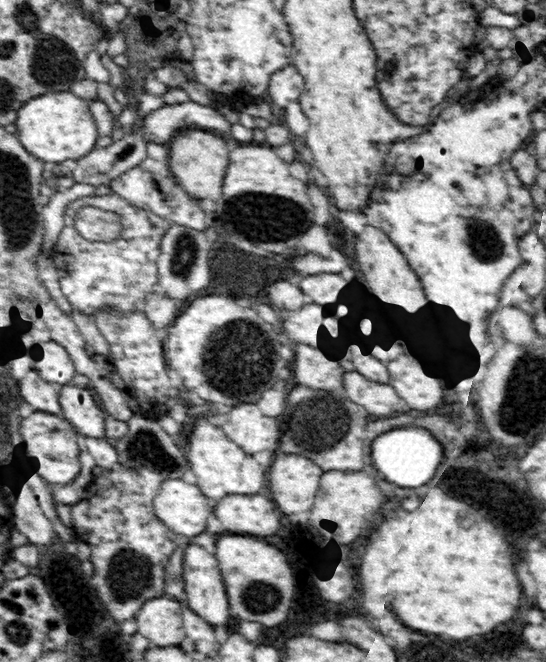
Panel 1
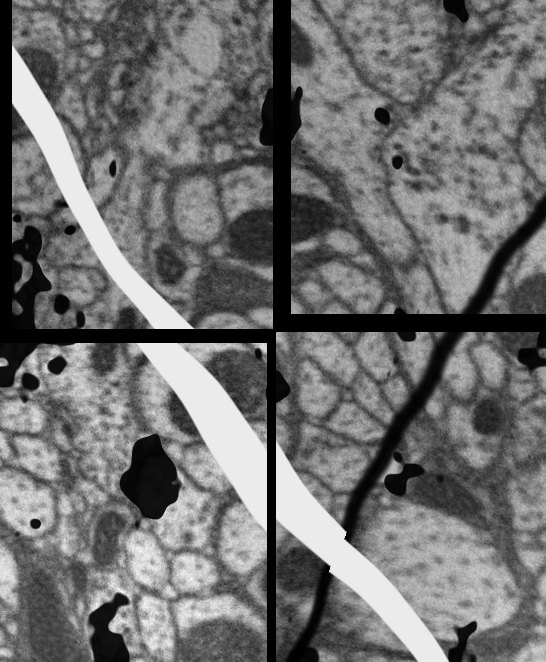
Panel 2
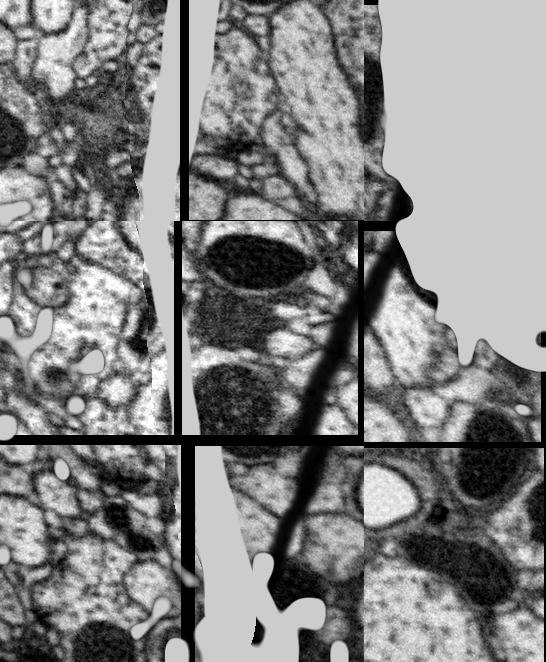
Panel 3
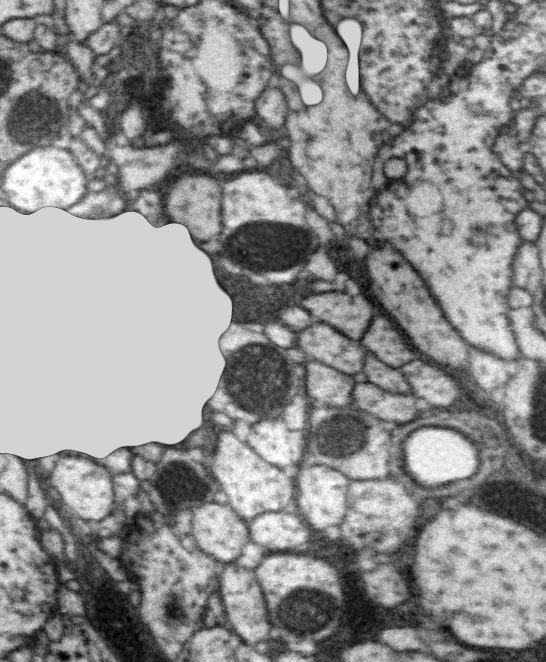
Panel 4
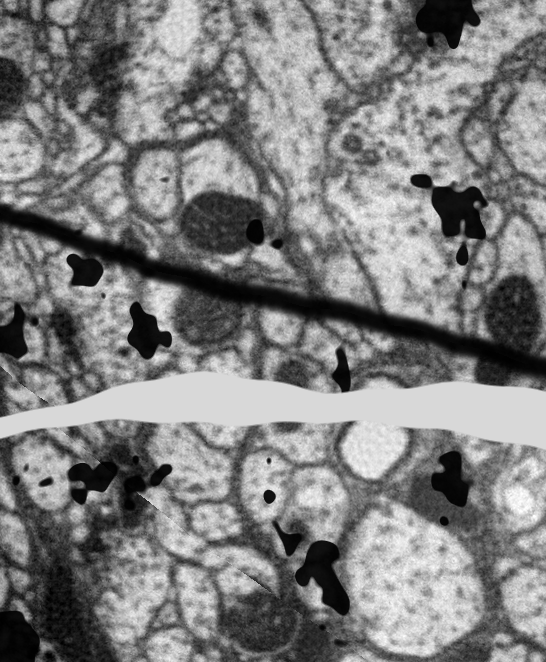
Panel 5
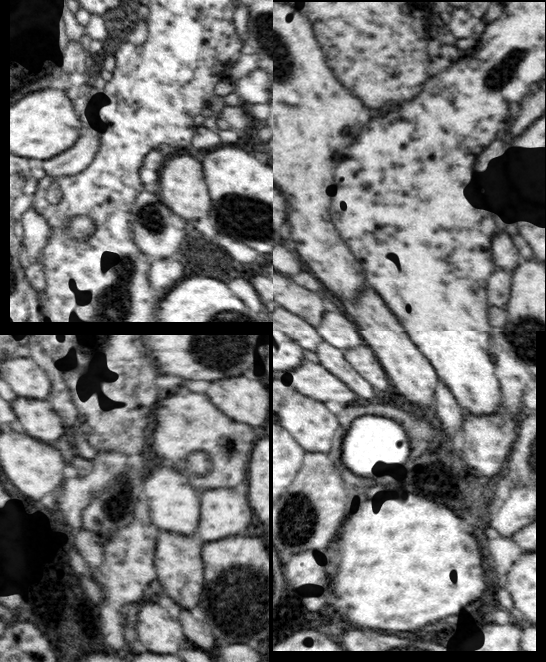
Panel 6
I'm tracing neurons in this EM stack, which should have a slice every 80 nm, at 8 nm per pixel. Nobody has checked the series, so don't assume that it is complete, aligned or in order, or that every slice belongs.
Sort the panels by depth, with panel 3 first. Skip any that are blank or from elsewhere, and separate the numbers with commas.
3, 1, 4, 5, 2, 6

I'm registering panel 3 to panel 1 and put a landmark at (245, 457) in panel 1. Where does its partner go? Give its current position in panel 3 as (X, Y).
(269, 513)

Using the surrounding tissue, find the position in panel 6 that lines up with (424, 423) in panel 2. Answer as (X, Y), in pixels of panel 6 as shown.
(439, 419)

